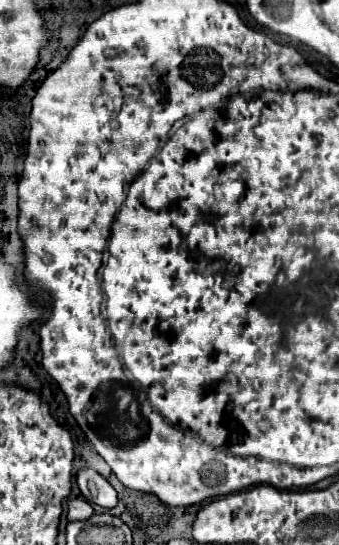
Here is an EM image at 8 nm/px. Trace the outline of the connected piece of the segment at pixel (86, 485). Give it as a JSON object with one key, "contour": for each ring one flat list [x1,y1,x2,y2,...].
{"contour":[[93,469,77,471,77,485,83,497,99,507,113,509,117,505,117,491]]}

